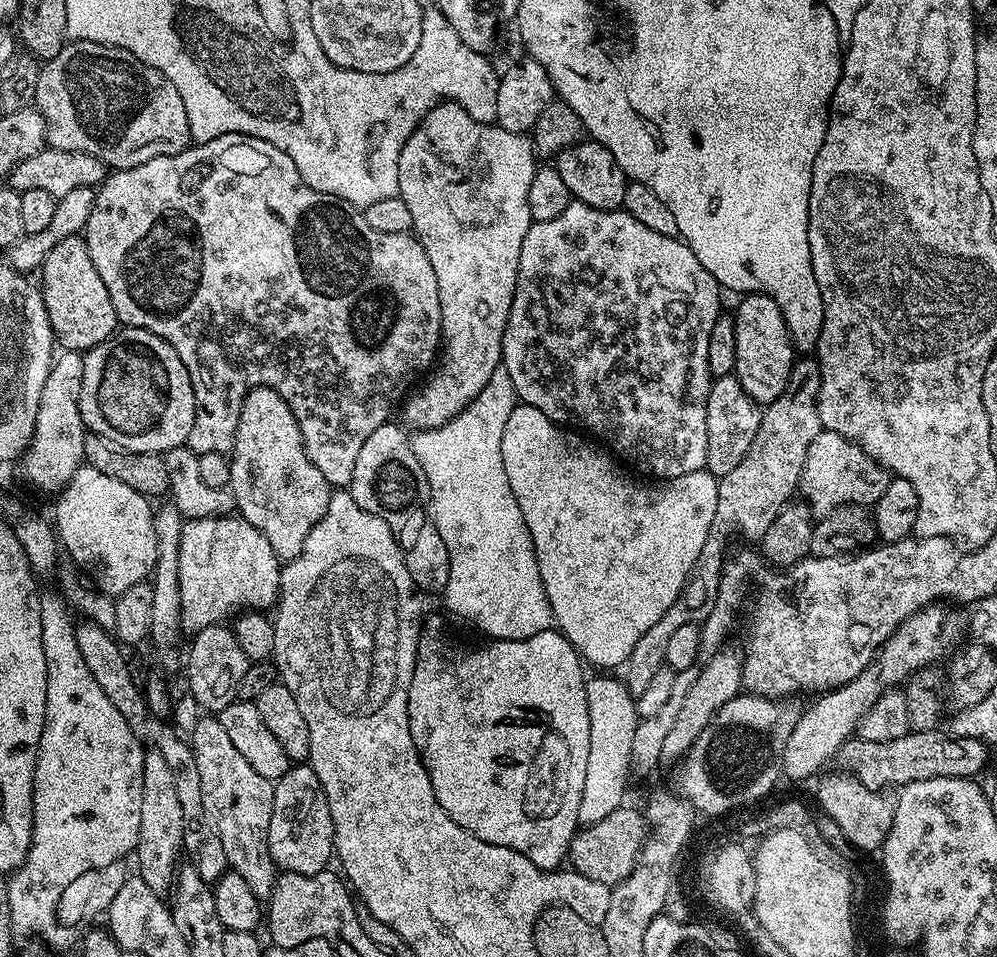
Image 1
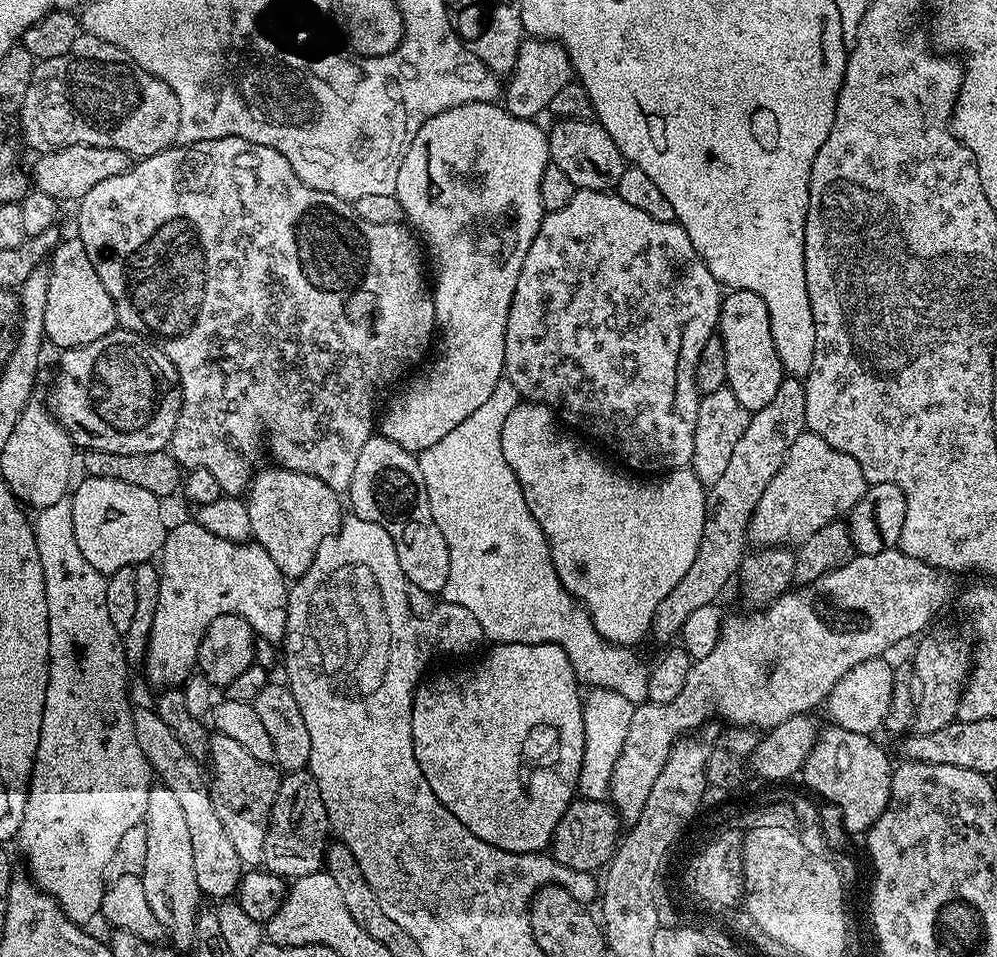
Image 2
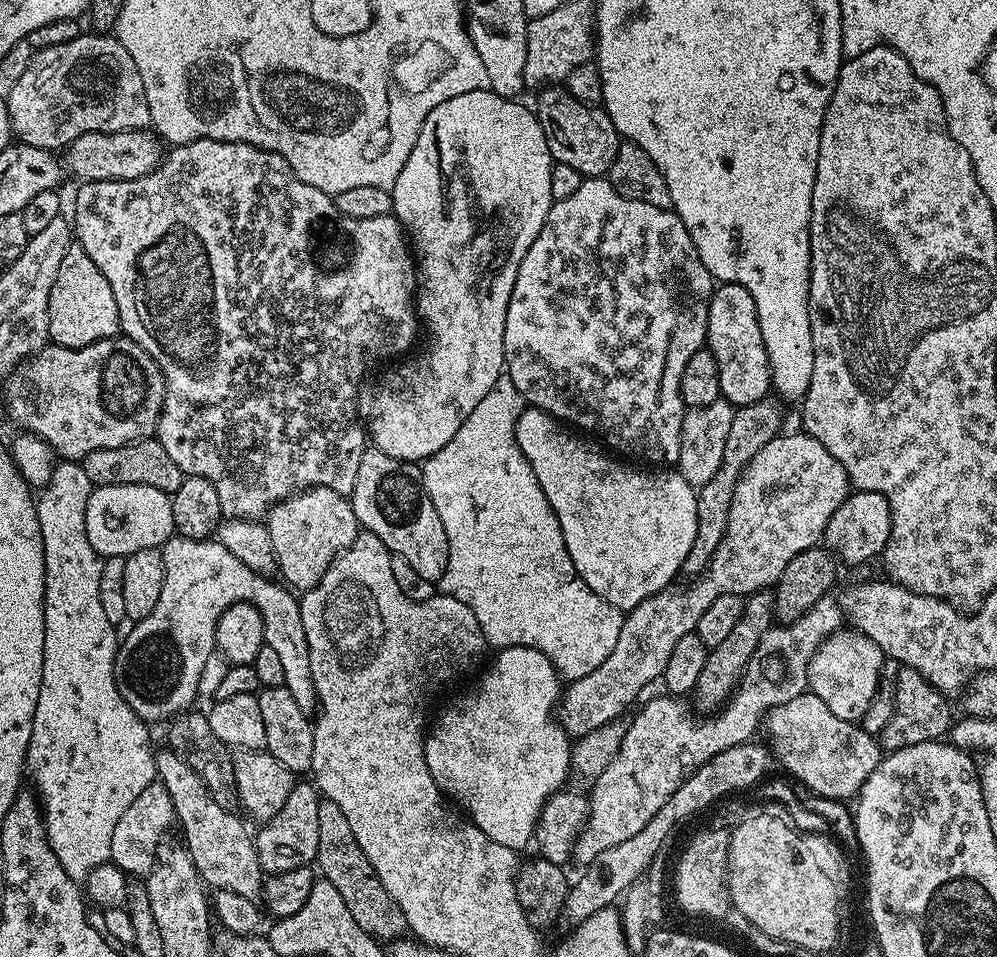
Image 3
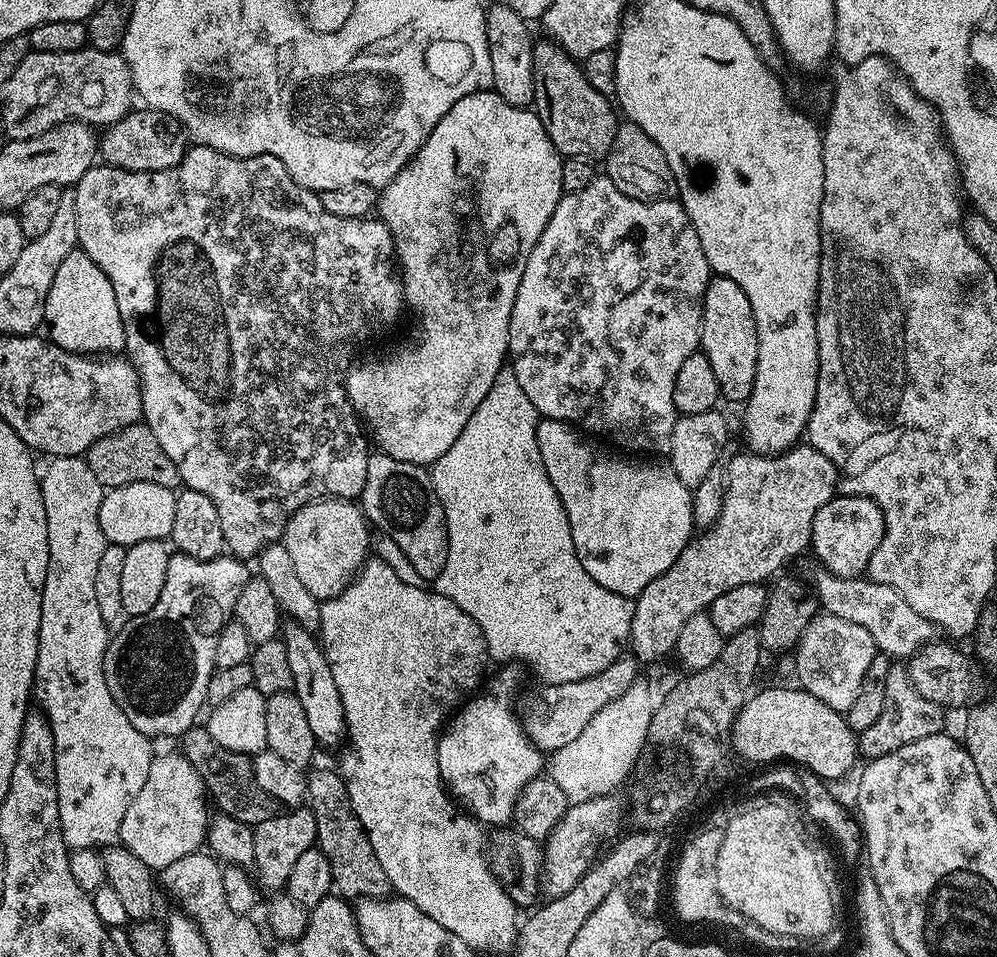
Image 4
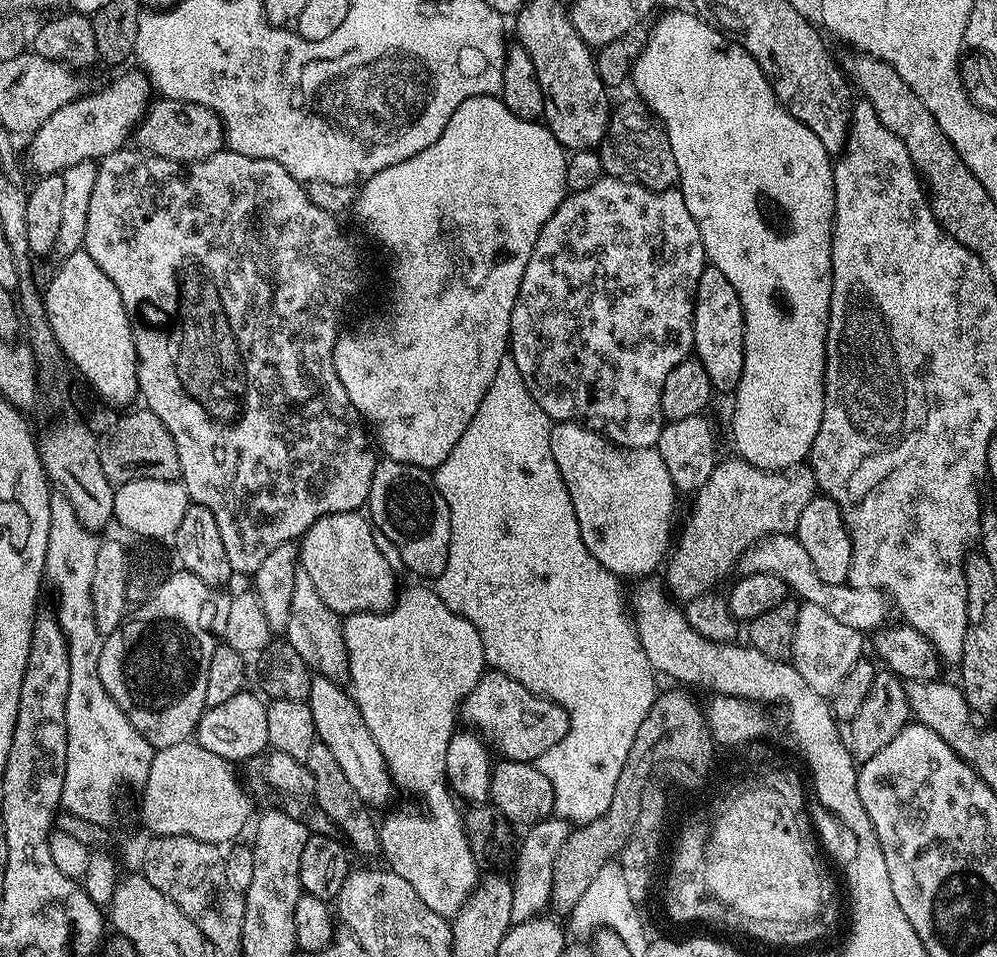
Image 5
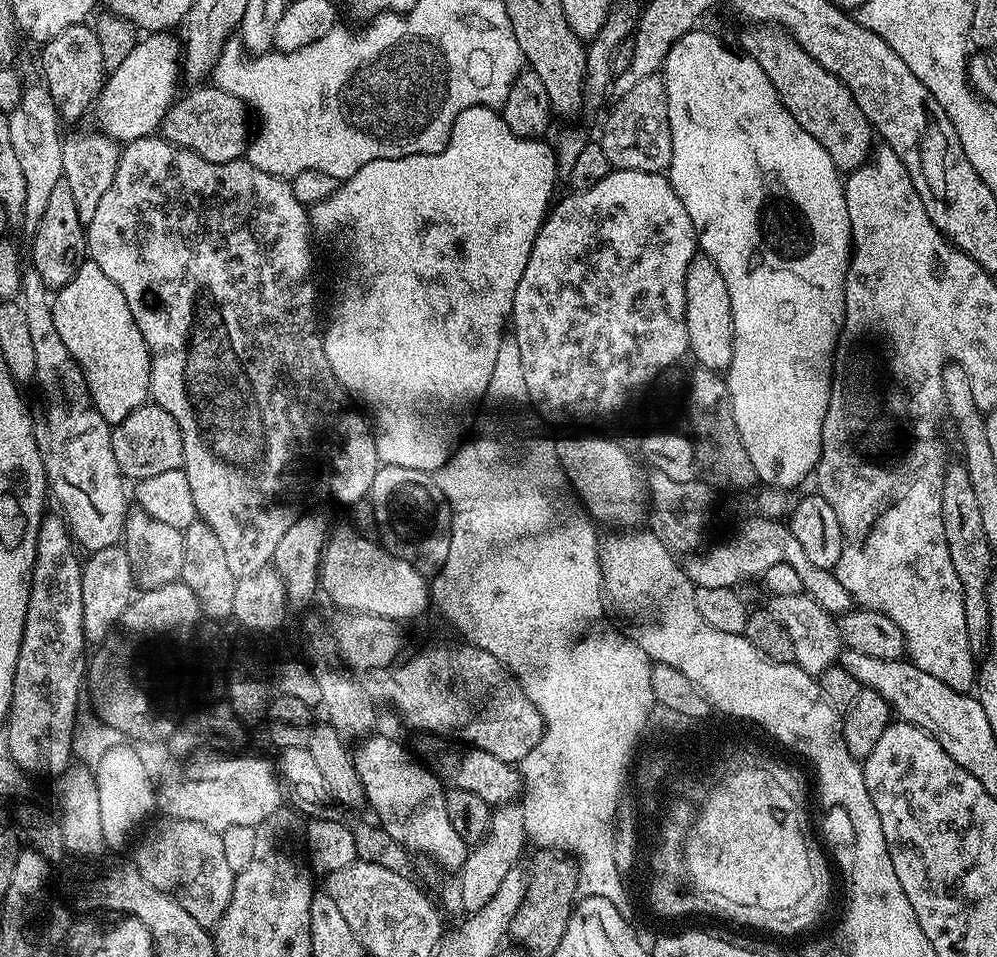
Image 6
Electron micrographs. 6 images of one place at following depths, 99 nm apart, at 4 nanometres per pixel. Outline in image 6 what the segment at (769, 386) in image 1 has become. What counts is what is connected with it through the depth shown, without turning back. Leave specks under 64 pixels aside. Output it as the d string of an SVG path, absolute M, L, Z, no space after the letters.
M697 254L686 270L686 334L690 356L697 360L695 363L699 367L711 372L727 373L730 358L734 358L734 318L730 314L730 290L726 290L726 282L722 279L718 266L714 266L711 258L703 254Z

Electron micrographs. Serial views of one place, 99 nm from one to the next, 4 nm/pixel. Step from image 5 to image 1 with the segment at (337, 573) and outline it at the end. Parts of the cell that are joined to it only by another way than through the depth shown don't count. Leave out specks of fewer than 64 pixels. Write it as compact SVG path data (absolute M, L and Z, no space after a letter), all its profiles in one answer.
M251 388L242 402L236 441L230 453L230 478L230 491L236 499L239 515L250 522L250 526L266 534L266 542L270 542L274 554L284 562L293 560L304 548L310 530L314 530L322 514L326 514L333 493L326 478L322 478L322 470L318 470L306 454L300 427L290 406L273 388Z

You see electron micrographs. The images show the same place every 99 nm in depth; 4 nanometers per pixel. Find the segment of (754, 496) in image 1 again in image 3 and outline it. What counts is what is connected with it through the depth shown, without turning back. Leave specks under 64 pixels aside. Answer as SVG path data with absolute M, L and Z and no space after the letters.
M769 394L763 400L754 402L750 406L736 408L734 422L730 422L730 435L726 437L726 450L722 453L722 466L718 466L718 474L714 474L714 478L710 478L710 482L706 482L706 486L702 486L696 494L696 501L698 502L698 534L694 534L694 546L690 546L690 554L686 554L686 562L682 569L685 577L695 578L701 575L707 569L714 550L718 550L718 546L726 534L726 526L730 518L730 504L734 498L738 478L744 473L745 466L754 458L754 454L758 454L758 450L762 450L762 446L766 446L766 442L770 442L774 437L781 435L780 423L783 422L784 416L780 413L780 407L782 407L781 401L775 395Z

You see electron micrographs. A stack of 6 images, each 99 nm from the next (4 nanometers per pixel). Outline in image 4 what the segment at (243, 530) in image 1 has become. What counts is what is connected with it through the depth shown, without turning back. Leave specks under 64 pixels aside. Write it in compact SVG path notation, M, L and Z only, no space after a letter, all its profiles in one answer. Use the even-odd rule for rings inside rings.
M172 554L158 602L146 614L125 619L119 625L120 633L117 636L115 633L109 639L104 659L106 686L110 686L114 702L122 706L122 714L126 714L130 722L134 722L134 730L138 730L143 736L180 738L197 723L196 715L199 714L200 707L205 707L208 683L216 668L216 635L229 623L233 615L238 594L242 594L250 578L248 567L245 561L228 554L213 560ZM288 622L283 625L282 639L286 646L286 659L290 662L290 674L294 678L292 691L296 693L298 702L302 702L302 710L306 710L306 719L310 730L314 730L317 745L336 744L339 740L341 743L346 736L342 698L334 683L332 666L324 657L317 637L300 624Z

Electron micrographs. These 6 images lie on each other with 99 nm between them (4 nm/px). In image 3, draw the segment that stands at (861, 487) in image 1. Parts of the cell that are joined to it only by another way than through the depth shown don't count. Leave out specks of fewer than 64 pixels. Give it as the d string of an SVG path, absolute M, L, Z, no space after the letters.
M797 430L766 442L738 478L726 534L706 571L684 582L688 584L677 583L662 589L627 613L618 646L610 658L598 670L571 681L563 689L558 719L569 737L589 736L594 730L619 721L620 715L641 699L640 691L663 677L674 645L686 634L695 632L698 618L702 618L714 598L722 598L722 594L747 598L752 592L776 585L790 558L823 541L834 510L842 506L849 494L848 475L842 462L818 438Z

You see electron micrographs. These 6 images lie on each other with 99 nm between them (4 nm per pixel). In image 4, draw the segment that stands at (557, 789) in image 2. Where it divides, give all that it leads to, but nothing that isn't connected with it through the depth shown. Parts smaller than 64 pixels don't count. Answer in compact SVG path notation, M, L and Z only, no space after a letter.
M516 666L501 668L504 669L492 681L490 681L491 679L487 681L488 689L486 689L486 684L483 691L459 705L458 711L447 721L446 727L436 741L438 770L445 789L484 826L489 826L488 824L507 825L515 817L516 799L521 789L529 781L535 780L537 776L541 775L543 768L540 767L543 764L545 767L546 764L540 749L535 748L524 732L524 725L518 715L518 704L516 708L516 695L520 692L521 669Z

